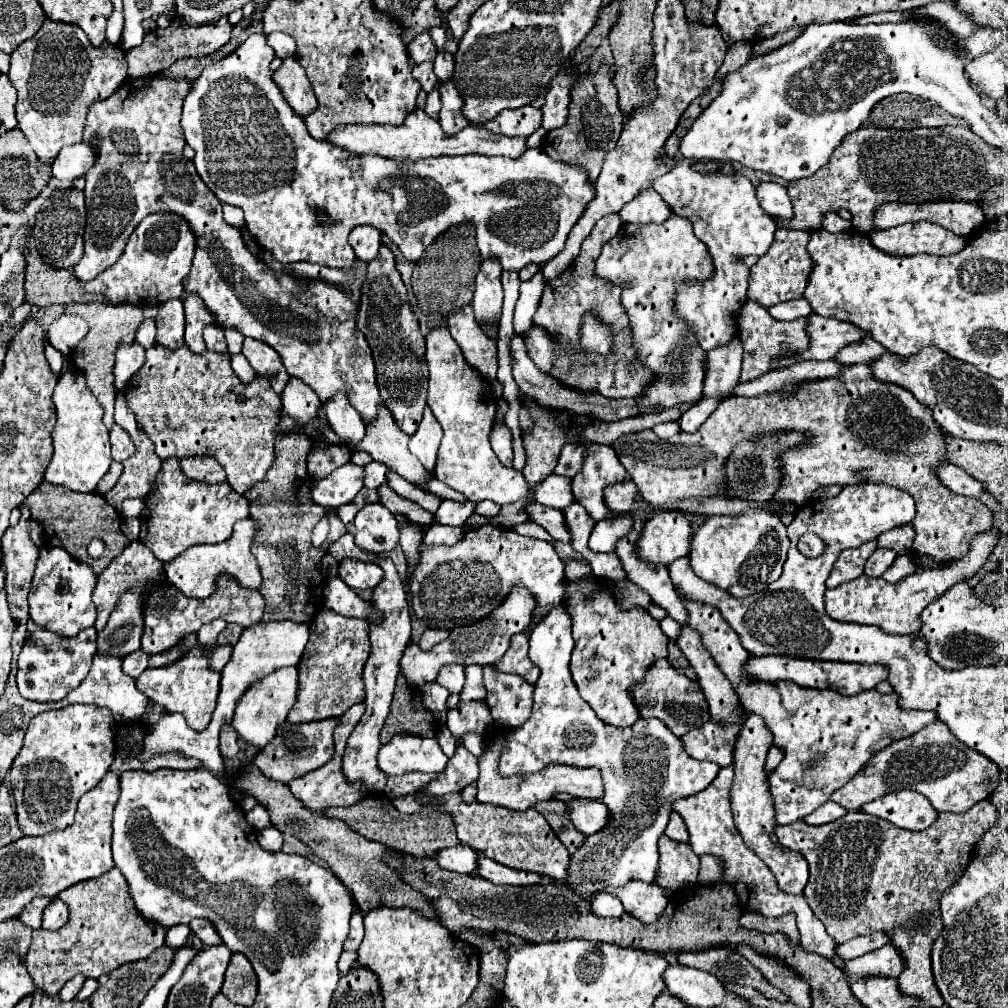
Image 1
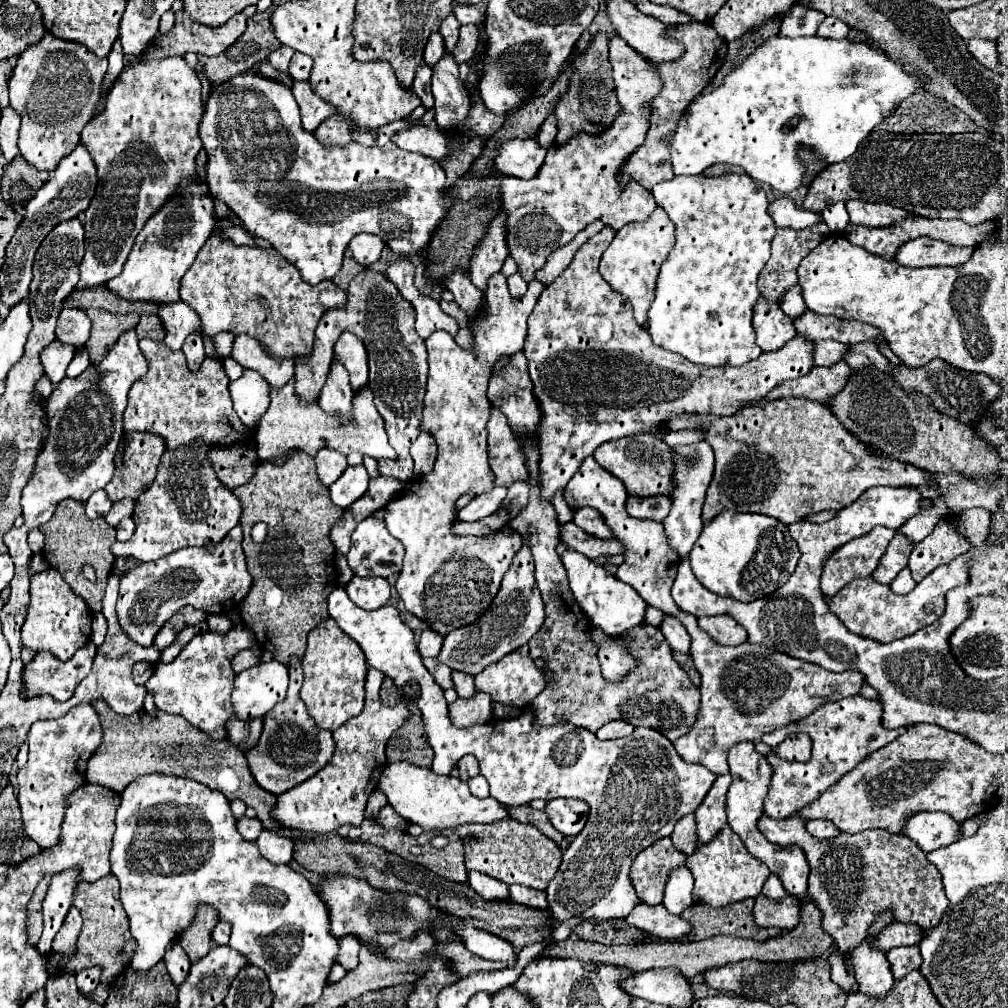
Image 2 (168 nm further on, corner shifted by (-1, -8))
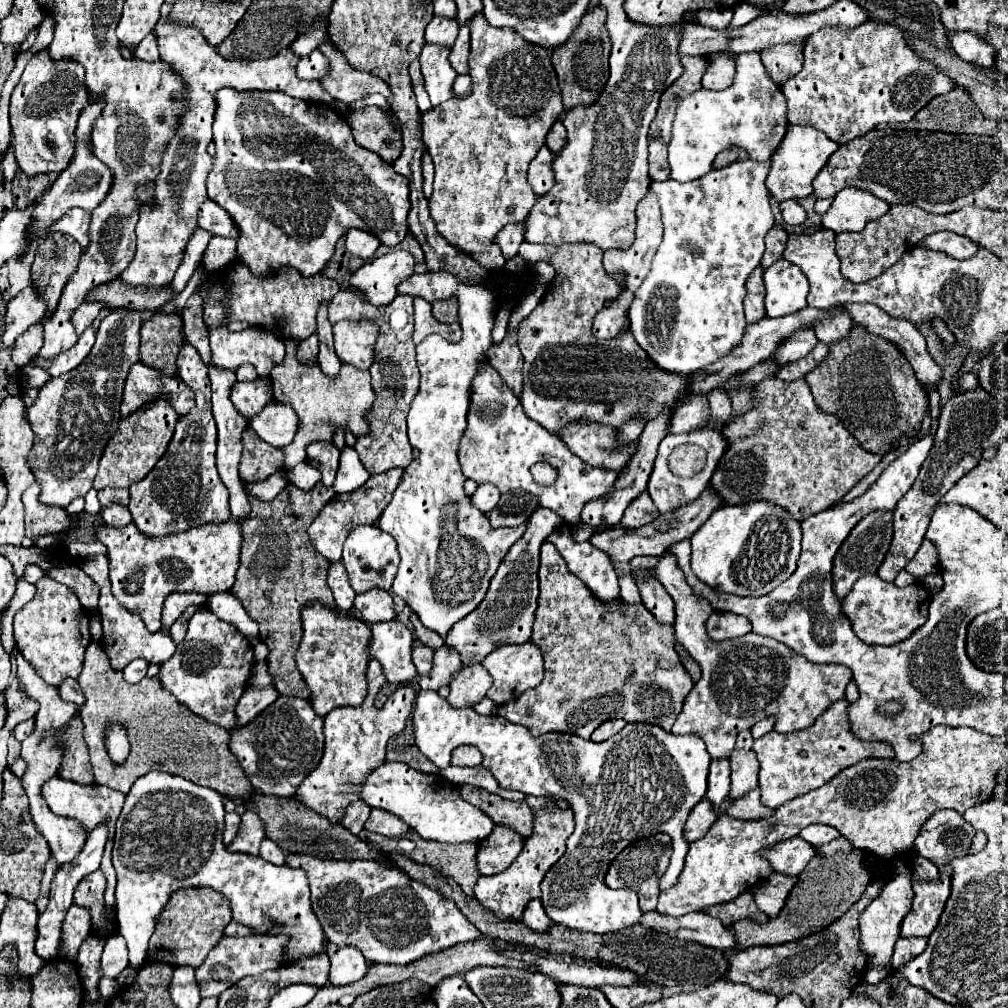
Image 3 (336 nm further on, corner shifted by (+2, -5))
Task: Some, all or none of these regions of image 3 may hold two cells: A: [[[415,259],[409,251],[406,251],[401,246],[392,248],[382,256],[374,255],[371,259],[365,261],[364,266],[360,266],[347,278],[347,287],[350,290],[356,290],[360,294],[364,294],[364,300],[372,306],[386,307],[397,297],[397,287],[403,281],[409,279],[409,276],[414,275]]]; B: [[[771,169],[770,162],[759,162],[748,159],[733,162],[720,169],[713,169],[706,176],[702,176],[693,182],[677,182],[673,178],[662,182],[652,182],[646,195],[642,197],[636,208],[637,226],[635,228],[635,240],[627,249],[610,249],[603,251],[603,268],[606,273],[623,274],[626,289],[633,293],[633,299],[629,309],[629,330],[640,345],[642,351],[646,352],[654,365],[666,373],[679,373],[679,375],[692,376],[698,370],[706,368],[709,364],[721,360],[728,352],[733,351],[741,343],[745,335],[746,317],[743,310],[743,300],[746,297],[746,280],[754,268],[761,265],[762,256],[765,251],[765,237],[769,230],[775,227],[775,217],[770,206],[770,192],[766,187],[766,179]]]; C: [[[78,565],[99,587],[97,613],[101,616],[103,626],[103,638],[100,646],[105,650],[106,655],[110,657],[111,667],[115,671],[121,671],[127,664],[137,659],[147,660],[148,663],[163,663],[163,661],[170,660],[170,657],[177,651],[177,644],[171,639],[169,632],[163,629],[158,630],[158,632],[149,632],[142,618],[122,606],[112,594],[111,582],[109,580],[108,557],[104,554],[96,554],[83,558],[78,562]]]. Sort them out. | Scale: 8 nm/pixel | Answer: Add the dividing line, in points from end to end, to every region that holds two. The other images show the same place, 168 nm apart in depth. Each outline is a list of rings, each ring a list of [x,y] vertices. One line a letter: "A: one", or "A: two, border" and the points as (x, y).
A: one
B: two, border (650, 188), (660, 208), (662, 238), (651, 259), (648, 273), (633, 293)
C: one

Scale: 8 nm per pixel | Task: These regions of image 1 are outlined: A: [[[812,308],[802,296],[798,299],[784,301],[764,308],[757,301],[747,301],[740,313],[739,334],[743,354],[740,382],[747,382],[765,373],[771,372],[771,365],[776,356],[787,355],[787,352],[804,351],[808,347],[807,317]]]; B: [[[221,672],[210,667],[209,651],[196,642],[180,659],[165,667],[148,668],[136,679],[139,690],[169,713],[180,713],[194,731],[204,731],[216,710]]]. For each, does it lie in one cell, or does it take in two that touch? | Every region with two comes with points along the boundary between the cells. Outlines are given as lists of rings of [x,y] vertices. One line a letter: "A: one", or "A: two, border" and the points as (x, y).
A: two, border (768, 308), (767, 310), (779, 320), (791, 320), (799, 316), (806, 317)
B: one

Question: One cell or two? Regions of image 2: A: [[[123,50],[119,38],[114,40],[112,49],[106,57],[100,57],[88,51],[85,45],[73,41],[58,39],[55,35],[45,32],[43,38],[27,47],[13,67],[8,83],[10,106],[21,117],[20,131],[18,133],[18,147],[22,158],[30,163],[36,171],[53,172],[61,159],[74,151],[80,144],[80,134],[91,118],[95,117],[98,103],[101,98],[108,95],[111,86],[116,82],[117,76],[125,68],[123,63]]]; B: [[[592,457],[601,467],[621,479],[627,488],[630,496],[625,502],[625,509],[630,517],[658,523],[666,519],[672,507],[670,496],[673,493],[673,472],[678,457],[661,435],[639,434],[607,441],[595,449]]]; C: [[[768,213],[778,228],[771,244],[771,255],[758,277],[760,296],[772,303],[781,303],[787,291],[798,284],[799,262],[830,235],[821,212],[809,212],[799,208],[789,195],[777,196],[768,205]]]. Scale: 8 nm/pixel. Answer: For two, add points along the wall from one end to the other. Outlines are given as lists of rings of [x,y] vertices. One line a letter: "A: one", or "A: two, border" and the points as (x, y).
A: two, border (106, 57), (107, 67), (103, 81), (107, 88), (110, 87)
B: two, border (630, 496), (644, 497), (661, 494), (669, 497)
C: two, border (823, 224), (817, 223), (800, 229), (792, 229), (790, 227), (778, 228)

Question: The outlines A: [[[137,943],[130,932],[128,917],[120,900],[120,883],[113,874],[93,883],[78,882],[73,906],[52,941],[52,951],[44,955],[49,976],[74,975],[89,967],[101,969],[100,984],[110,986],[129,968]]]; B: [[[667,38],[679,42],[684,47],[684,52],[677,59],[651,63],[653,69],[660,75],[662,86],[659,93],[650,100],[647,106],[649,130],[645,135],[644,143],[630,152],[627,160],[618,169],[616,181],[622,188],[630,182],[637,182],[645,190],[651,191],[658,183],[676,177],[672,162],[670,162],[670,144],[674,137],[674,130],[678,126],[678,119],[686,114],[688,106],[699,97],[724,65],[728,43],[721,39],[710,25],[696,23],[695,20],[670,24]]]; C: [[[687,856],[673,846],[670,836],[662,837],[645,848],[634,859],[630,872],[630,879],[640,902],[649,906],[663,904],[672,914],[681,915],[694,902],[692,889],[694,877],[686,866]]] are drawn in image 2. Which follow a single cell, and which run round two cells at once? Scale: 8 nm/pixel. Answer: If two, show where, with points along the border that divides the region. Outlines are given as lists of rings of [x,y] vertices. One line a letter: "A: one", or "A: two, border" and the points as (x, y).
A: two, border (72, 907), (76, 908), (82, 922), (75, 947), (68, 954), (52, 950)
B: one
C: two, border (685, 866), (678, 866), (669, 874), (662, 895), (662, 903)

